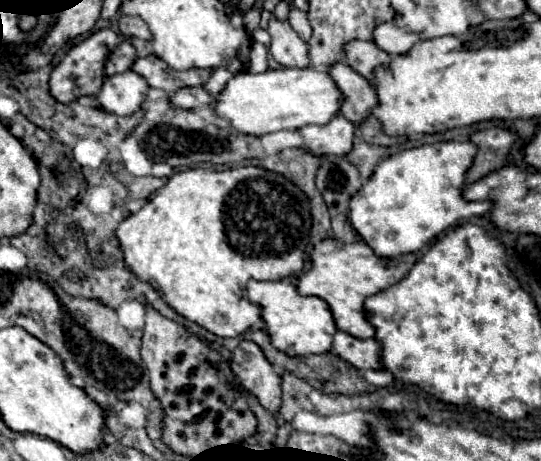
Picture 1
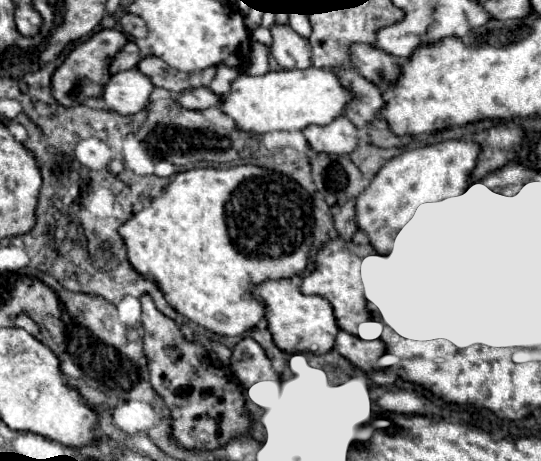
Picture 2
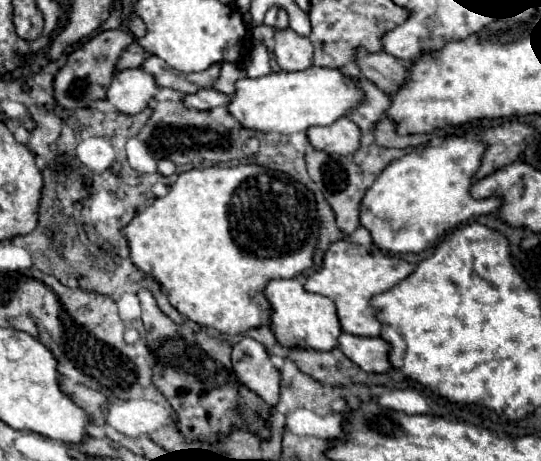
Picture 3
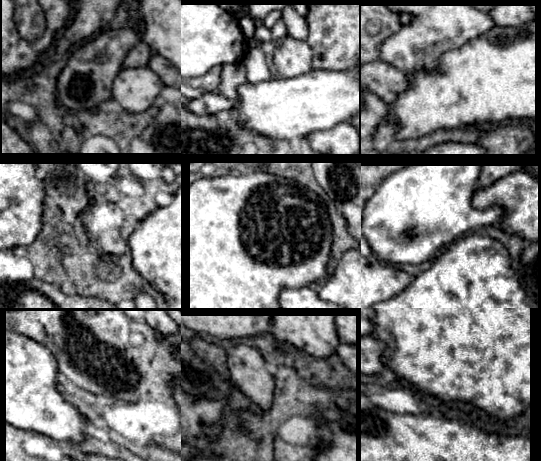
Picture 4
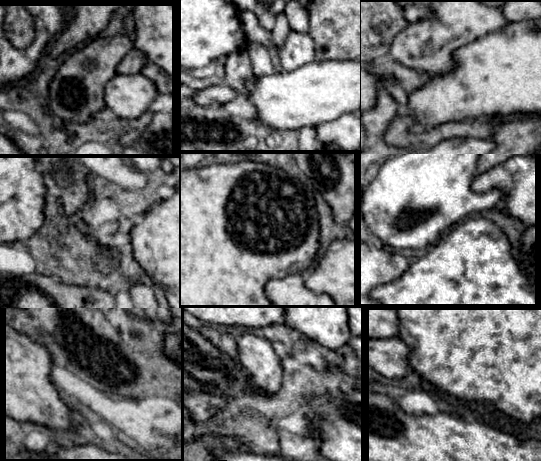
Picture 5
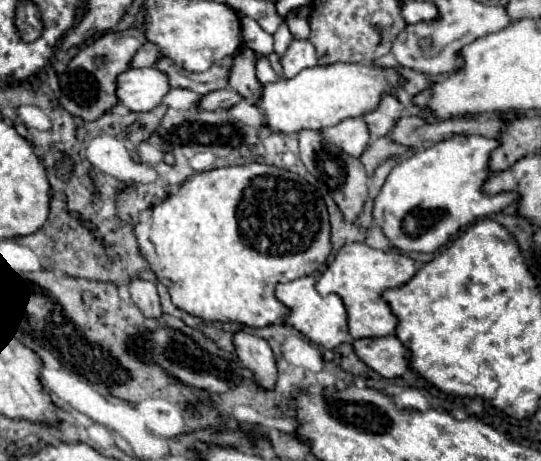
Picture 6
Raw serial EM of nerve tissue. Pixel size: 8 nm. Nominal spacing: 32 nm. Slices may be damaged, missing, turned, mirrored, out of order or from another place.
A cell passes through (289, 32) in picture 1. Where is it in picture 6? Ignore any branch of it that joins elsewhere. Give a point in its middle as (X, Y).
(302, 56)

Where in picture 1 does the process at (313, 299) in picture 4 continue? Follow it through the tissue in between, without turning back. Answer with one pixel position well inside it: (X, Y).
(299, 325)

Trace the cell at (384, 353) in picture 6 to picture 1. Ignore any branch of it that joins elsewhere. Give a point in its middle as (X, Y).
(365, 355)

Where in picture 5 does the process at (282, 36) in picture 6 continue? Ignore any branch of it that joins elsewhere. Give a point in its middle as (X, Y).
(280, 33)

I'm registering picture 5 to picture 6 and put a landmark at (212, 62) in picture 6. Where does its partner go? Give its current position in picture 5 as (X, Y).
(211, 57)

